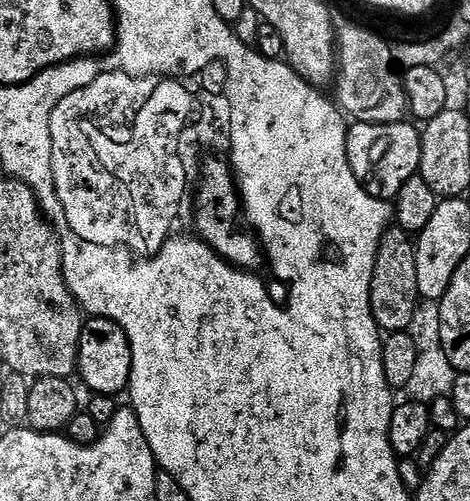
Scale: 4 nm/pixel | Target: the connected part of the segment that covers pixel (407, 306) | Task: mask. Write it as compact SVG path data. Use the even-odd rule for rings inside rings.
M389 227L380 241L374 263L374 279L370 291L374 319L381 330L388 335L411 330L412 320L416 317L416 304L421 304L421 301L422 298L418 291L415 240L404 229Z

